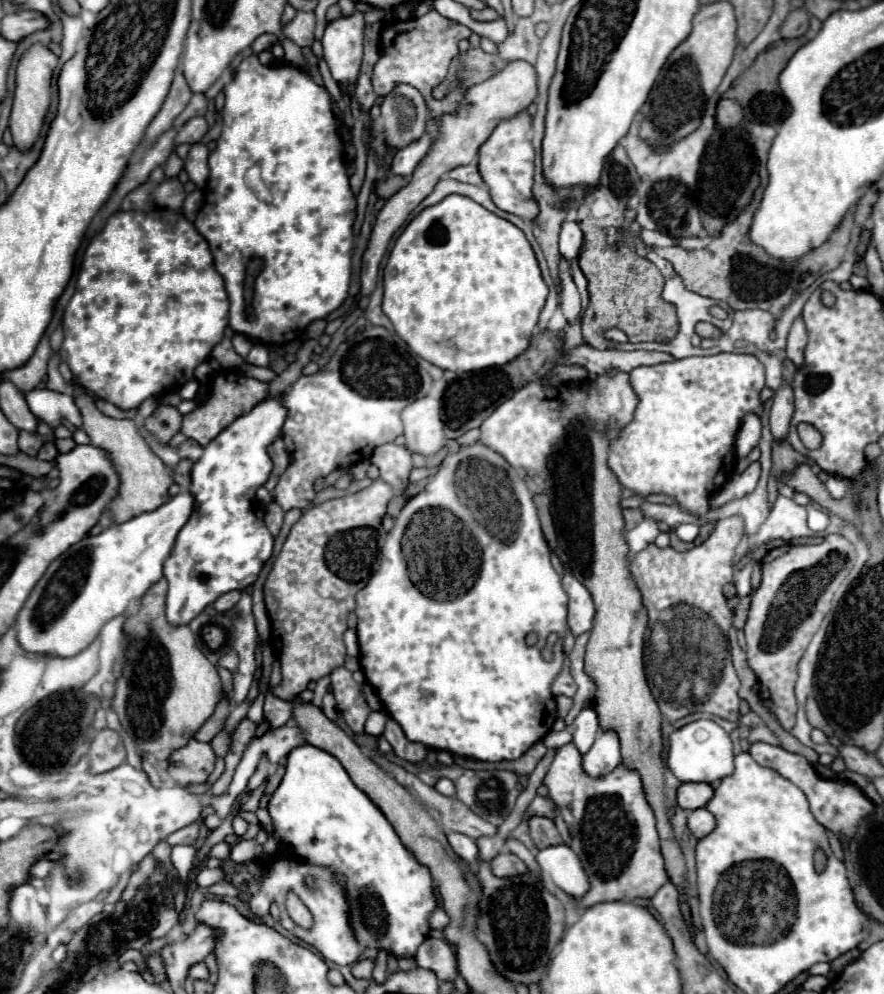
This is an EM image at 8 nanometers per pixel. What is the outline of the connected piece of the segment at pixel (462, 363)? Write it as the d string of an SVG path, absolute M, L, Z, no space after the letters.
M447 195L443 201L439 201L437 205L425 207L407 227L405 231L399 235L399 239L395 241L389 261L383 269L383 287L385 287L385 295L383 295L383 311L385 315L391 319L397 335L411 347L413 353L417 353L419 357L423 357L425 361L445 369L445 371L479 371L479 369L487 369L493 365L503 365L509 363L511 359L515 359L517 355L521 355L527 345L529 339L537 327L537 319L539 319L539 311L545 305L547 299L547 285L541 277L535 253L529 245L529 241L525 239L523 231L519 227L515 227L513 223L509 223L507 219L497 217L495 213L487 211L483 205L475 203L469 197L463 195Z

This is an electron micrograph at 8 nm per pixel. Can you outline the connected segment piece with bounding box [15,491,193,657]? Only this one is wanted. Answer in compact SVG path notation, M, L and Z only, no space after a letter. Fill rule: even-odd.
M183 491L151 513L111 525L107 531L87 535L71 545L49 565L17 615L17 641L23 651L51 657L75 657L87 649L109 619L123 615L133 601L141 599L163 577L163 563L191 511L191 493ZM39 601L47 601L47 619L51 619L51 623L43 627L33 623Z

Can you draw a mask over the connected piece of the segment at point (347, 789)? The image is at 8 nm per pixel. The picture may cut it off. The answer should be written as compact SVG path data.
M309 743L295 747L287 755L287 771L269 801L269 815L283 841L295 847L295 855L313 865L331 867L345 877L345 889L351 903L351 925L363 947L387 949L395 957L413 959L417 947L429 935L429 915L435 911L433 881L427 867L419 865L403 847L401 839L385 819L385 815L359 791L349 779L343 765L327 751Z

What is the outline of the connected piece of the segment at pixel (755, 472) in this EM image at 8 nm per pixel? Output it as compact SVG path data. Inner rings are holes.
M751 463L741 475L733 475L727 479L727 483L711 497L709 501L709 507L711 509L717 509L733 499L741 499L745 497L747 493L751 493L755 489L755 483L759 481L759 463Z

